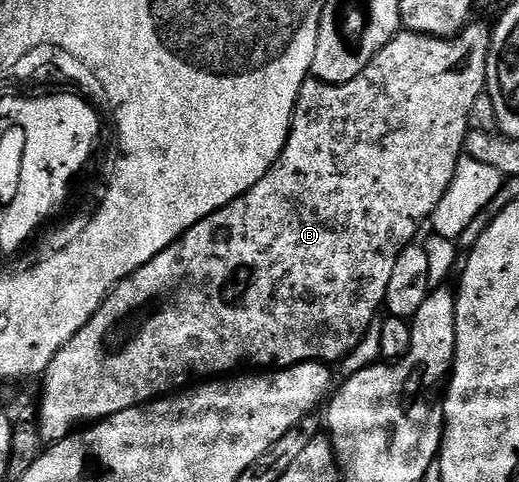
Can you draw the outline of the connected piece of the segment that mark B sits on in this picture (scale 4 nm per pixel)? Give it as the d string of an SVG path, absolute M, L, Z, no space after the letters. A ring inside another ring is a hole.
M468 22L458 35L449 39L436 39L408 31L400 33L373 57L371 64L356 79L348 83L334 85L308 77L295 102L295 115L291 118L287 144L265 177L261 177L261 181L257 181L257 185L250 187L244 195L193 225L176 243L157 253L153 261L141 265L141 269L137 269L128 279L120 281L101 309L97 309L93 318L59 350L57 357L53 357L49 369L41 376L43 399L41 395L38 400L39 435L44 444L60 443L84 425L108 419L130 407L142 407L156 397L186 388L192 381L234 372L239 369L234 367L242 363L248 363L251 369L282 369L316 361L331 365L334 359L339 361L348 355L361 341L367 328L376 322L375 314L387 302L389 277L393 277L397 257L416 242L415 234L423 225L425 227L438 203L445 197L459 158L464 154L463 142L469 136L469 109L473 109L473 101L484 94L487 85L487 58L491 44L492 28L475 22Z

